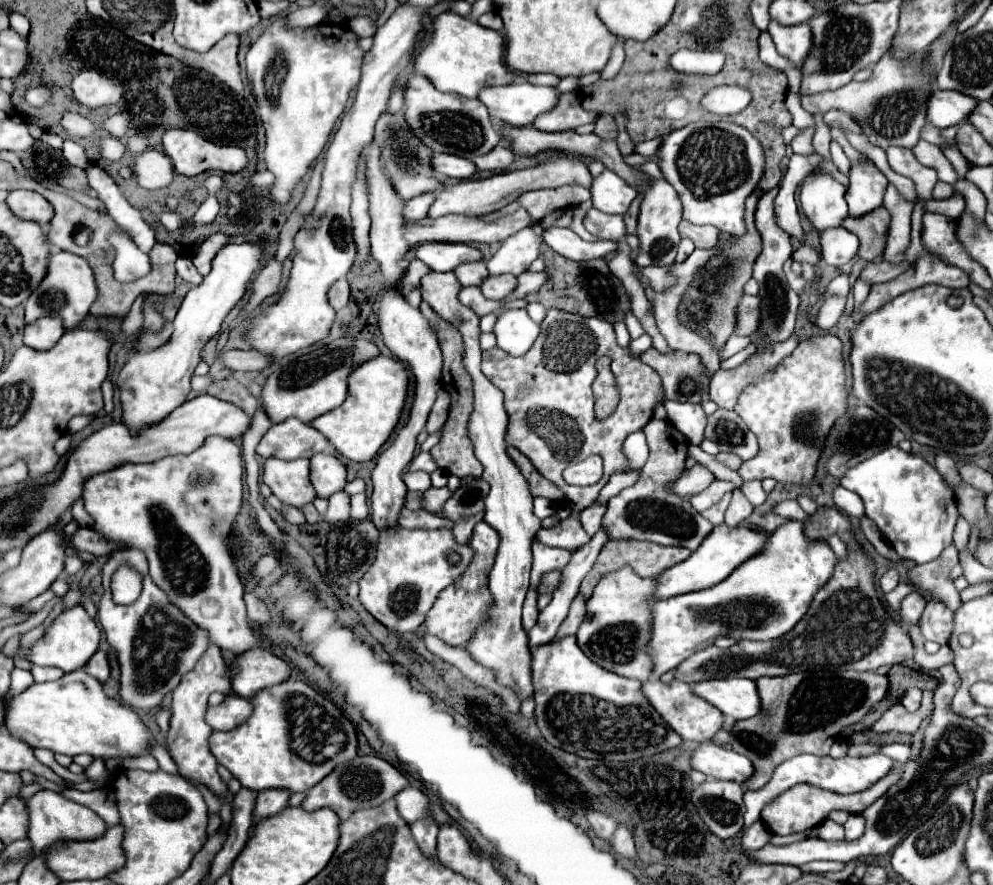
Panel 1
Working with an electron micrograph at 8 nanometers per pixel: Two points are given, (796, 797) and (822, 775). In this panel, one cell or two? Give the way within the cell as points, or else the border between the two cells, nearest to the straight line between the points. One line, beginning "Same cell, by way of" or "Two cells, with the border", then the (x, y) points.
Two cells, with the border (761, 815), (764, 807), (774, 801), (778, 795), (785, 793), (794, 785), (799, 785), (800, 783), (815, 785), (820, 789), (834, 793), (858, 793)

